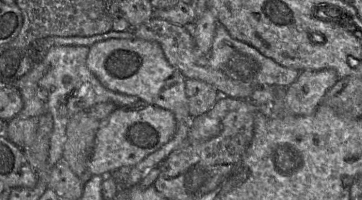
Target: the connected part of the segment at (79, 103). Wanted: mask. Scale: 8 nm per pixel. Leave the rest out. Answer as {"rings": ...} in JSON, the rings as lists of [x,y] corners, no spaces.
{"rings":[[[111,30],[104,34],[87,37],[46,37],[44,39],[46,40],[46,45],[48,43],[51,44],[49,52],[41,63],[46,67],[47,71],[36,84],[50,92],[46,107],[53,119],[48,158],[48,163],[52,166],[62,158],[67,139],[67,127],[76,114],[103,102],[112,102],[119,108],[134,105],[141,106],[144,105],[145,102],[136,96],[109,90],[88,69],[86,64],[89,49],[93,44],[108,39],[137,39],[132,32]]]}

